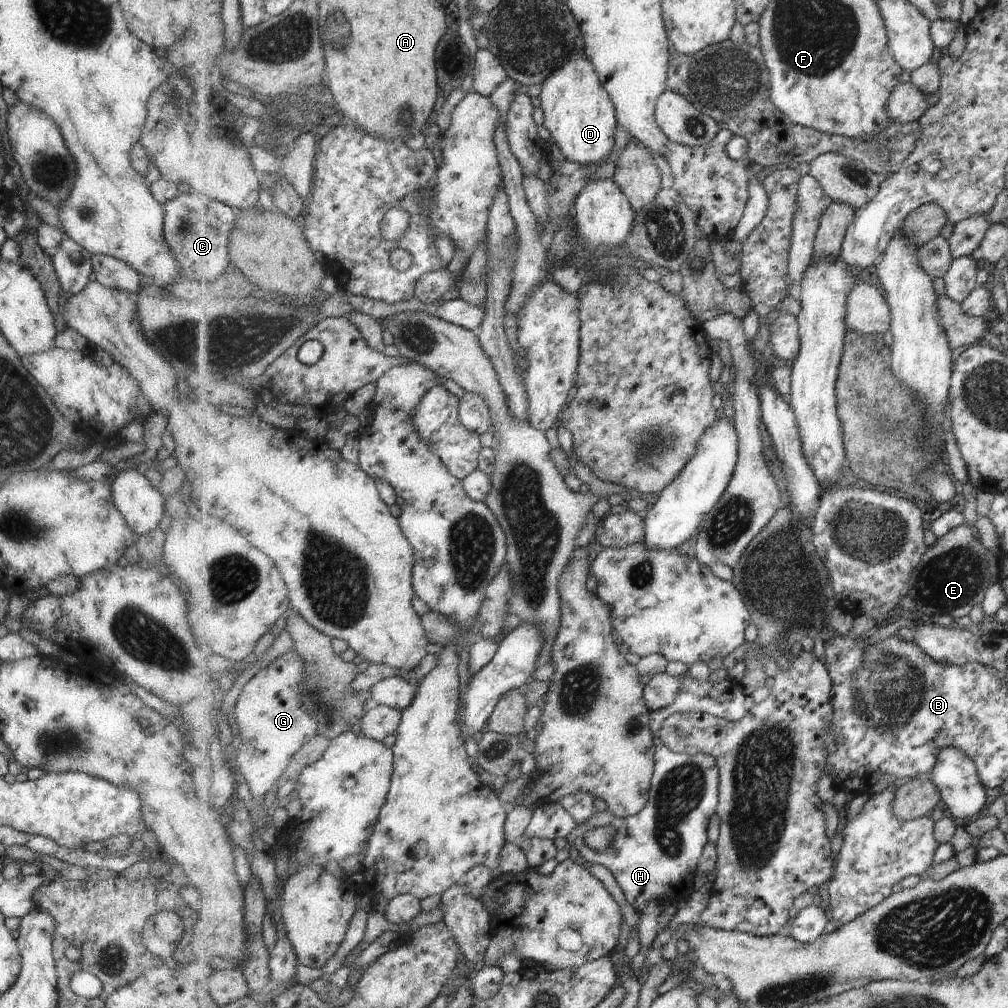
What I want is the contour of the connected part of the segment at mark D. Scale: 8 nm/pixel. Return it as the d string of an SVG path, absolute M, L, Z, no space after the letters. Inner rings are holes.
M573 52L567 64L545 80L539 96L544 111L543 126L549 131L550 140L563 152L565 160L583 166L605 164L609 160L615 150L616 106L585 53Z

